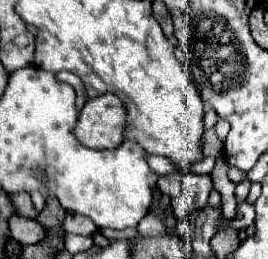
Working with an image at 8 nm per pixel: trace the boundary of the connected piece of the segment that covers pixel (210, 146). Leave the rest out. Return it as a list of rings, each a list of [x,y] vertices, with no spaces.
[[[208,129],[206,133],[204,133],[204,155],[206,157],[218,157],[220,153],[222,153],[222,141],[218,139],[218,135],[216,135],[216,131],[214,129]]]

